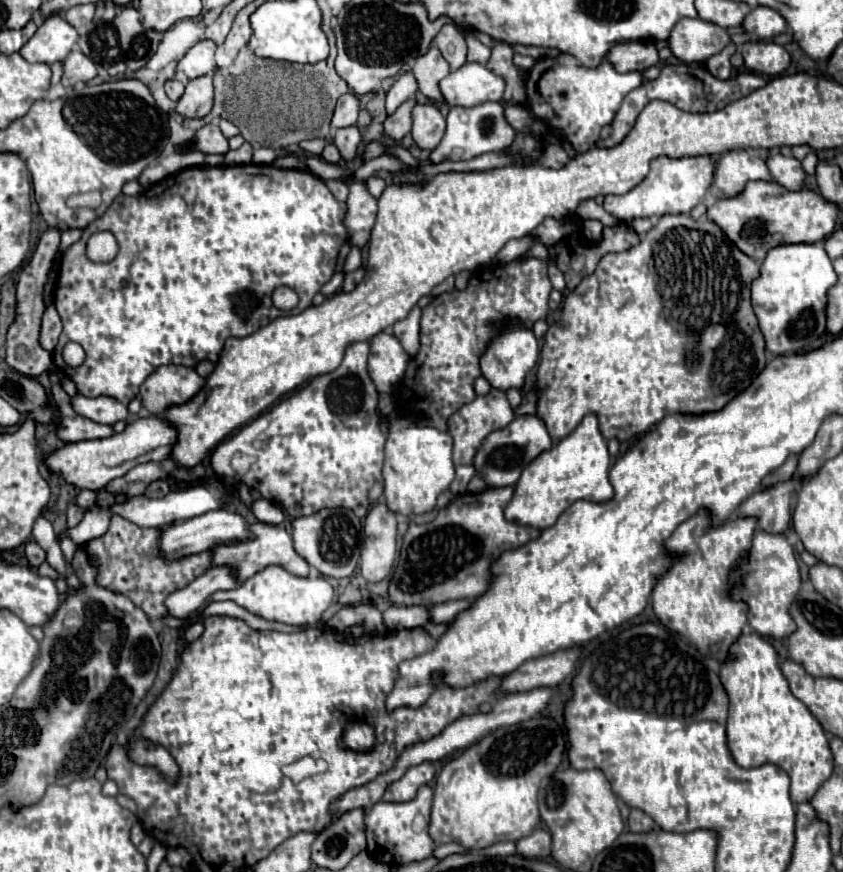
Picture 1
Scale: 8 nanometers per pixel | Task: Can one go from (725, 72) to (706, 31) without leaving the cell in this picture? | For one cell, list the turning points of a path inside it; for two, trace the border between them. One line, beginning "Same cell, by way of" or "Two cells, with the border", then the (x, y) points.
Two cells, with the border (704, 63), (709, 58), (715, 56), (715, 54), (720, 54), (723, 51), (723, 49), (732, 42)

